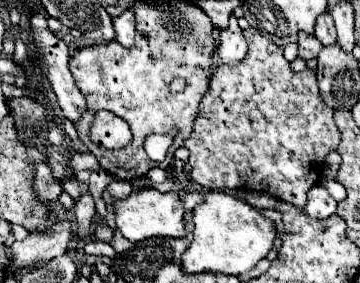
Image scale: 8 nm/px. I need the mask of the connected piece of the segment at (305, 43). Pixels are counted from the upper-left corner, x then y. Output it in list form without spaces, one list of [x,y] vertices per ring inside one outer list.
[[[299,32],[297,46],[299,46],[299,58],[303,58],[303,60],[317,58],[317,54],[321,50],[321,42],[313,34],[305,34],[305,32]]]

